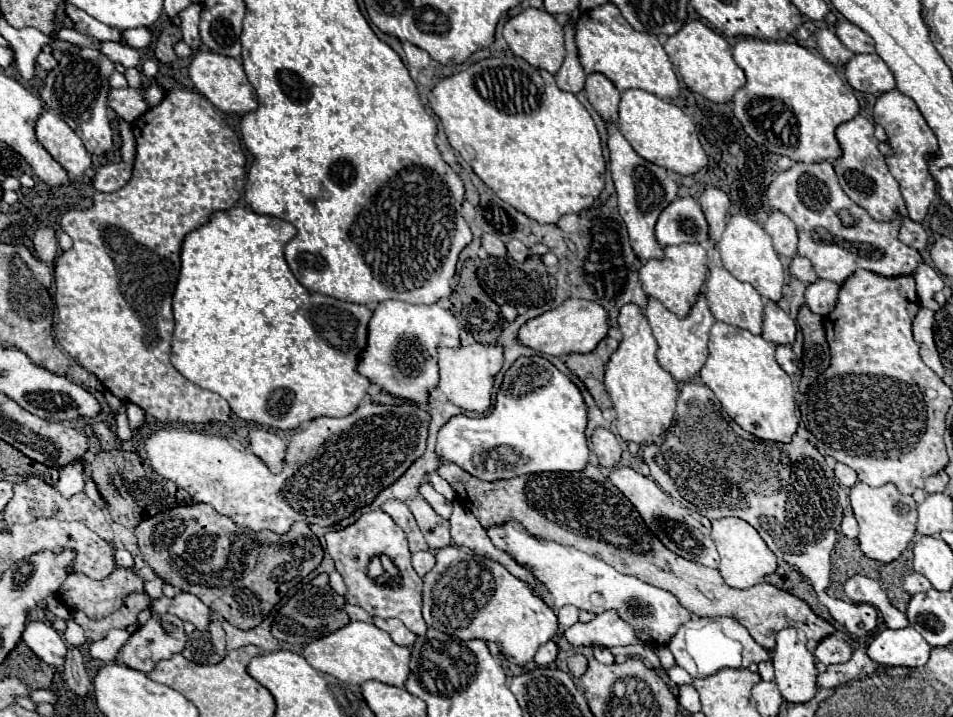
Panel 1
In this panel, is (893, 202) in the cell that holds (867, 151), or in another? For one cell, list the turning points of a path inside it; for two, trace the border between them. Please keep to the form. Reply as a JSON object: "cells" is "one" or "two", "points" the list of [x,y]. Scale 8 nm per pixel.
{"cells":"one","points":[[876,175],[891,194]]}

